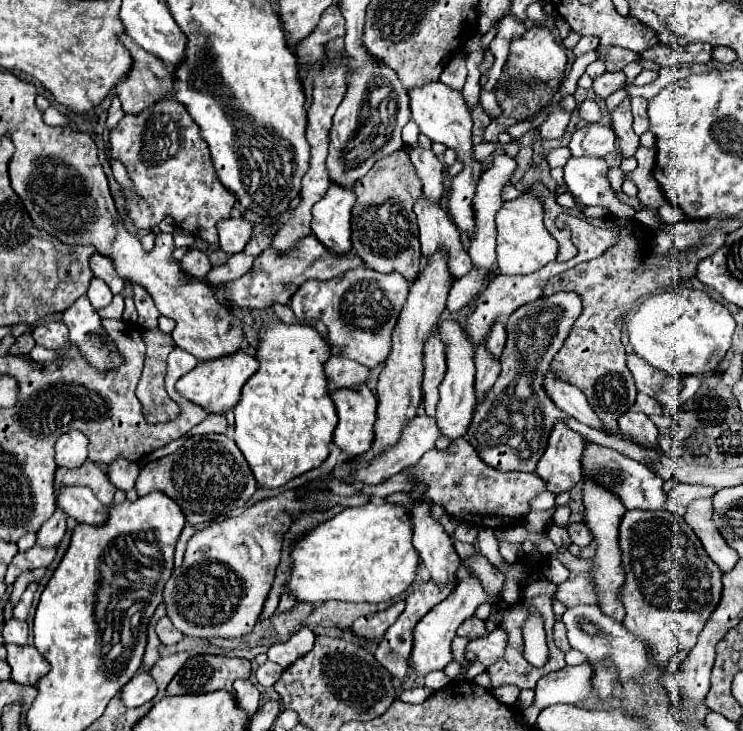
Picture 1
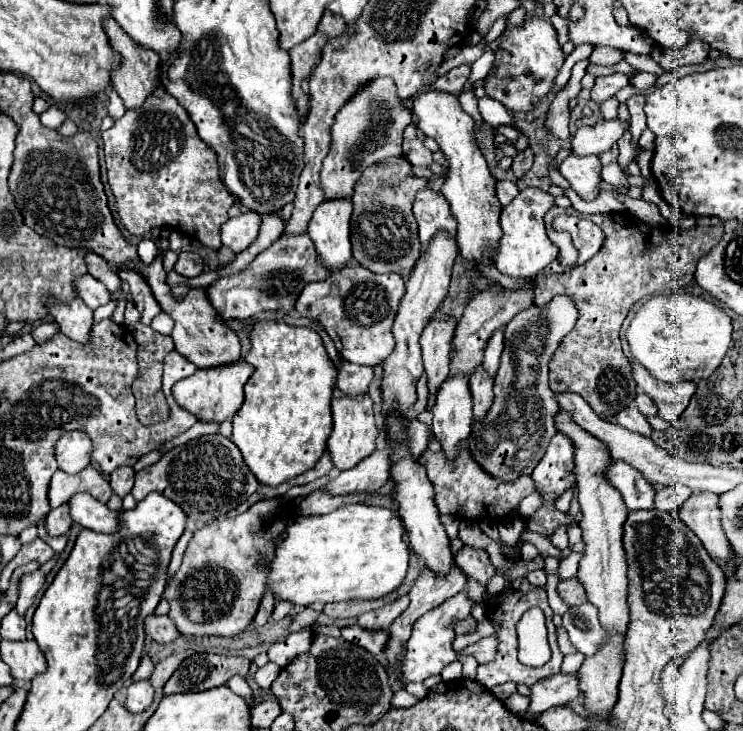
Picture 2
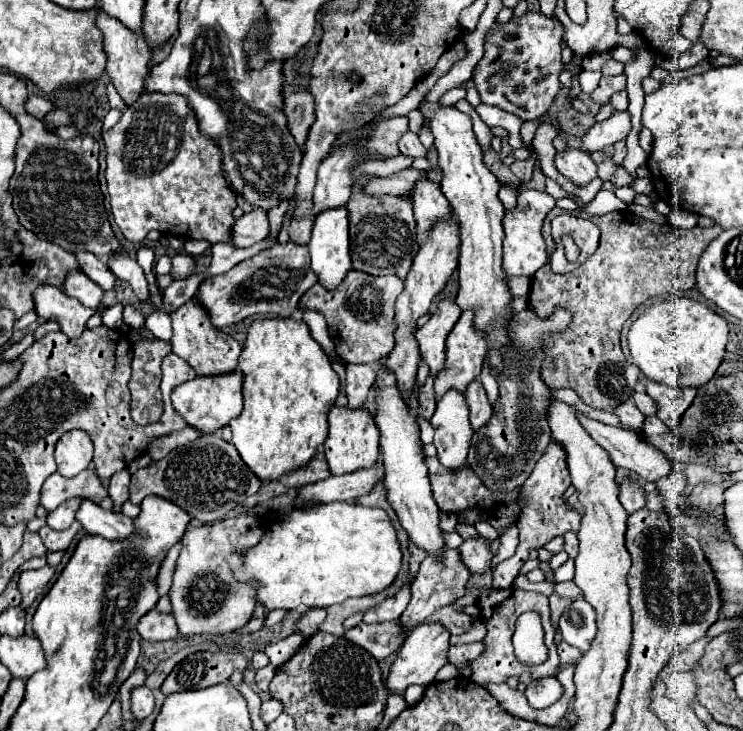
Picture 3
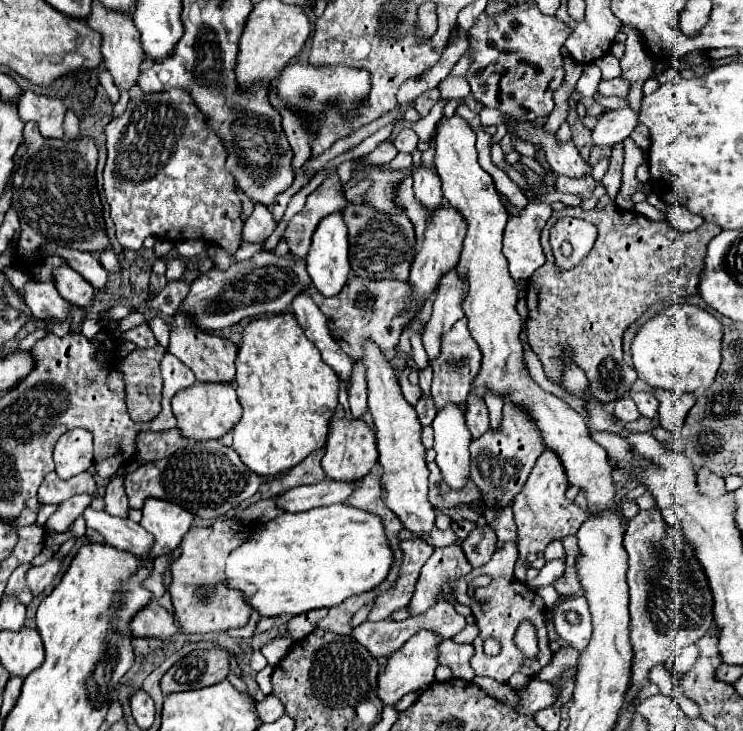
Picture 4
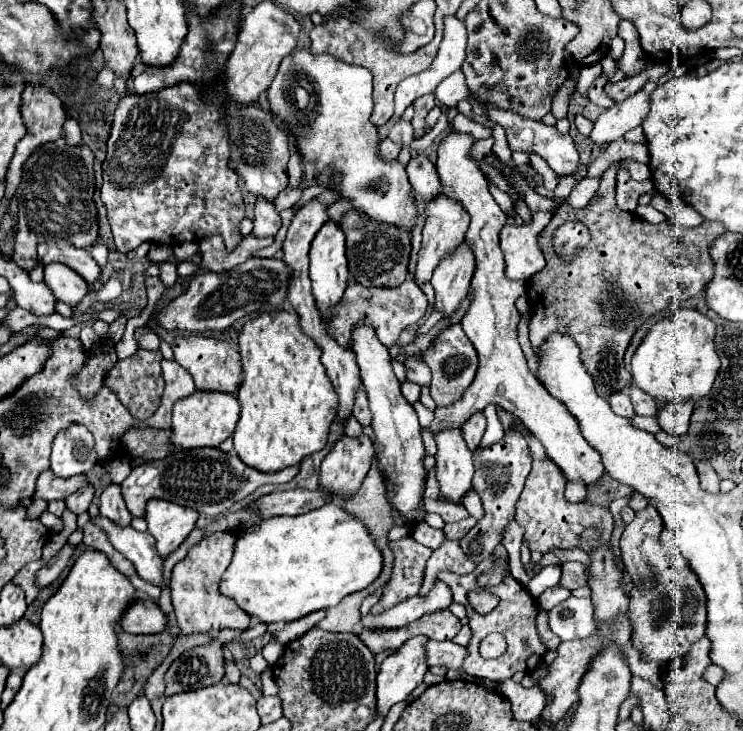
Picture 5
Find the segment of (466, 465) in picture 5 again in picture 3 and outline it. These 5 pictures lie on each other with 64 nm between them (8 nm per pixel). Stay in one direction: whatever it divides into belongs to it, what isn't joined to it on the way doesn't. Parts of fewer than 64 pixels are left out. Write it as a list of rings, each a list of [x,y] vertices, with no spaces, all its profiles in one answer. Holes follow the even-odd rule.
[[[446,392],[436,406],[432,416],[434,426],[434,446],[438,450],[438,460],[448,470],[460,470],[466,464],[472,426],[468,424],[468,406],[464,404],[464,394]]]

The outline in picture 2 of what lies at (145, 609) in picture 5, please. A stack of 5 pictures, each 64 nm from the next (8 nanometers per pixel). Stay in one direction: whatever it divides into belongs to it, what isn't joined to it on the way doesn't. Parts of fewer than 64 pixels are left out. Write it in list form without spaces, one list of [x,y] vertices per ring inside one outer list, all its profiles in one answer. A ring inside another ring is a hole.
[[[150,614],[146,620],[144,620],[144,632],[150,640],[154,642],[174,642],[180,632],[176,630],[176,624],[168,618],[168,616],[156,616],[156,614]]]

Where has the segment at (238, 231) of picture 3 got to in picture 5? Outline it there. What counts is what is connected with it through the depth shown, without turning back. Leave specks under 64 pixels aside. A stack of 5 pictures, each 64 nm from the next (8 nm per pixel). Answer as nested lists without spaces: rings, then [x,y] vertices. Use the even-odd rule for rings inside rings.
[[[258,196],[256,208],[254,208],[254,236],[276,236],[276,232],[282,226],[282,218],[276,212],[274,202],[266,200],[264,196]]]

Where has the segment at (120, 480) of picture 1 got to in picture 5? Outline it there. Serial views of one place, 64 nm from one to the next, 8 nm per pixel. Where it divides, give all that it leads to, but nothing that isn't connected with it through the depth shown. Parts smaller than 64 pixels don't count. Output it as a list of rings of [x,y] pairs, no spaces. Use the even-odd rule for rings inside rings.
[[[110,484],[102,496],[100,496],[100,516],[112,520],[114,524],[118,526],[128,526],[132,516],[130,512],[126,510],[126,504],[122,500],[122,492],[120,492],[120,486],[116,484]]]

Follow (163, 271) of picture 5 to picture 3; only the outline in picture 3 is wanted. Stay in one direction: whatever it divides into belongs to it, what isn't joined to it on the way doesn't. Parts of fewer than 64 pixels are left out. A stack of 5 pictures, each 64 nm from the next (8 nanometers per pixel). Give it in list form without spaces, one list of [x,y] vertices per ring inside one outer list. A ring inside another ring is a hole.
[[[176,254],[176,256],[172,258],[170,276],[172,276],[174,280],[188,278],[188,276],[192,274],[192,270],[194,270],[194,260],[192,260],[192,256],[188,256],[188,254]]]

